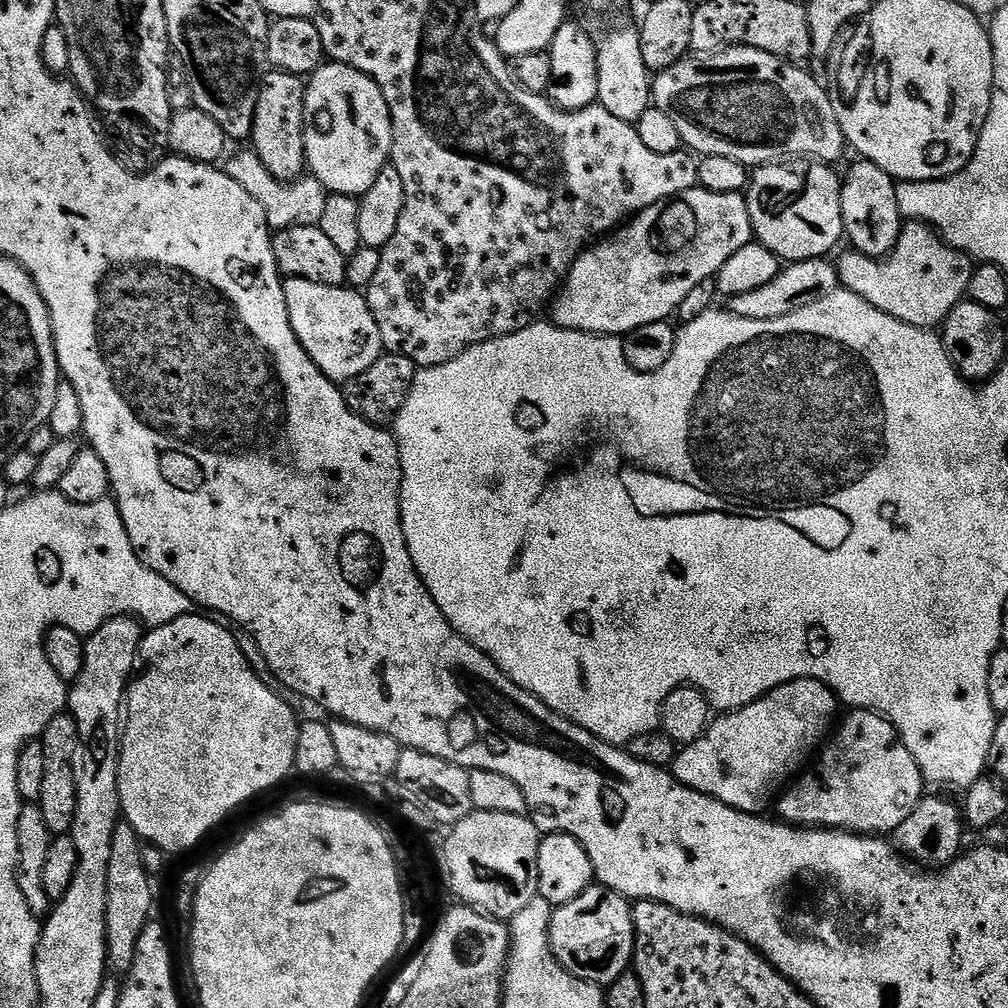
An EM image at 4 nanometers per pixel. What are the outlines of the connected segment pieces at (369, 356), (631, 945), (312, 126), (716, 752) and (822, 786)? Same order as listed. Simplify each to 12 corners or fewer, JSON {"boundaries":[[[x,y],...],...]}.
{"boundaries":[[[284,280],[290,326],[333,382],[382,355],[351,286]],[[593,882],[553,907],[565,972],[607,986],[629,971],[628,897]],[[325,62],[304,90],[306,168],[362,197],[392,158],[366,74]],[[791,680],[677,751],[678,782],[763,813],[837,719]],[[852,710],[775,801],[785,824],[895,833],[926,795],[885,716]]]}

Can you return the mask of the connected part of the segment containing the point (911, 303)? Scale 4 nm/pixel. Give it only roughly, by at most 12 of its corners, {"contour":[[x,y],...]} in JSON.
{"contour":[[927,224],[877,259],[848,250],[840,288],[906,326],[936,330],[974,264]]}

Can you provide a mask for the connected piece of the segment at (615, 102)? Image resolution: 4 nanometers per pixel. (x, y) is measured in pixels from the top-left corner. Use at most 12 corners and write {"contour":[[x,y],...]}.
{"contour":[[616,16],[595,41],[597,101],[637,124],[652,103],[640,30]]}

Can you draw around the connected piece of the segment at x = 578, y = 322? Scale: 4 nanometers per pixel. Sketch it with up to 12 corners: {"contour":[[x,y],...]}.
{"contour":[[699,186],[585,247],[551,323],[623,338],[753,243]]}

